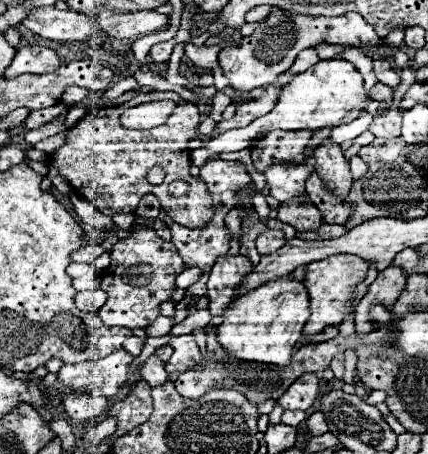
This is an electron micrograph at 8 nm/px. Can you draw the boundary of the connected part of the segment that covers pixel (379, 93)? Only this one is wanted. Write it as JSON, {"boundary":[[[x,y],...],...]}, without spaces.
{"boundary":[[[377,83],[377,85],[369,91],[369,97],[375,99],[375,101],[383,101],[383,103],[387,103],[387,111],[389,111],[391,101],[393,101],[393,89],[387,87],[387,85],[383,85],[383,83]]]}

